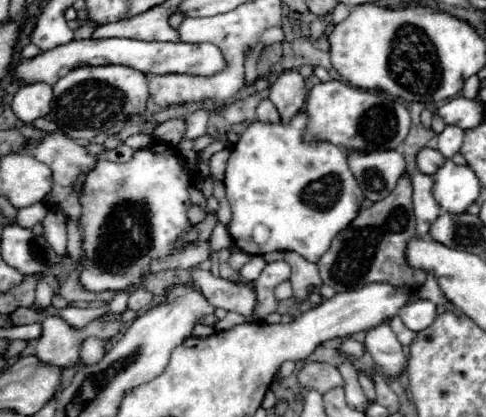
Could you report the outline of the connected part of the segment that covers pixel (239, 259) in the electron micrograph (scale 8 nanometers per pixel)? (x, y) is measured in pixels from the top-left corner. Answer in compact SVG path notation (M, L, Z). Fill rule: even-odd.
M233 251L231 257L229 257L229 261L227 261L227 265L229 265L231 269L239 271L239 269L249 261L249 259L251 259L251 257L249 257L247 253L243 253L243 251Z

